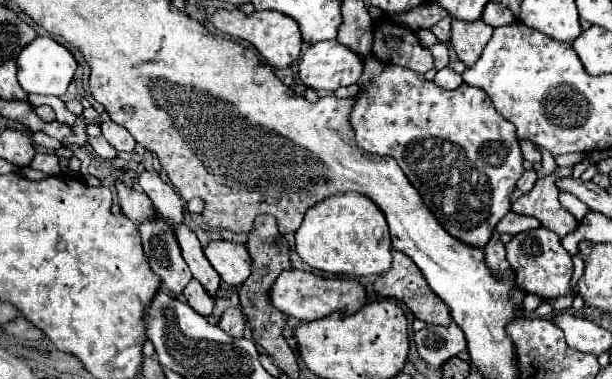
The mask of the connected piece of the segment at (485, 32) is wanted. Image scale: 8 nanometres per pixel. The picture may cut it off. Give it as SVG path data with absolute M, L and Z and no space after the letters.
M452 19L452 37L450 45L454 47L458 59L470 67L478 61L484 45L488 43L494 27L486 25L482 19L478 21L460 21Z

